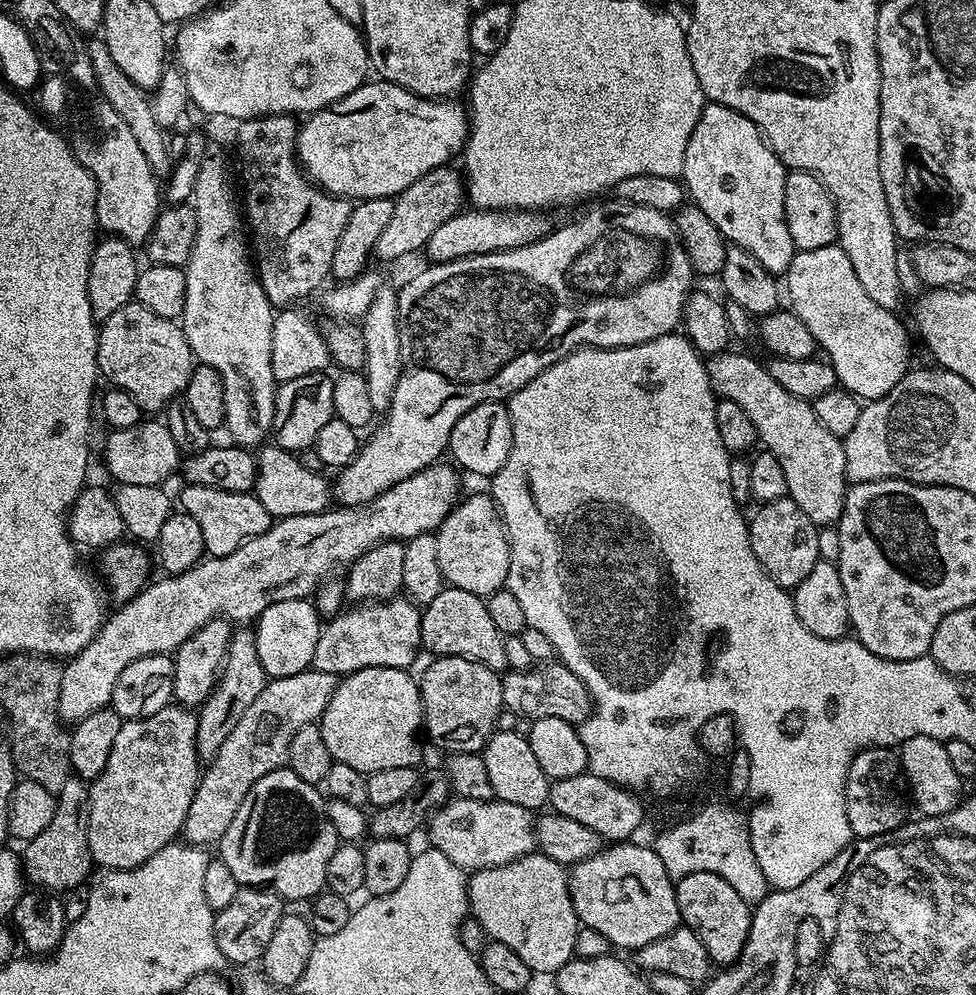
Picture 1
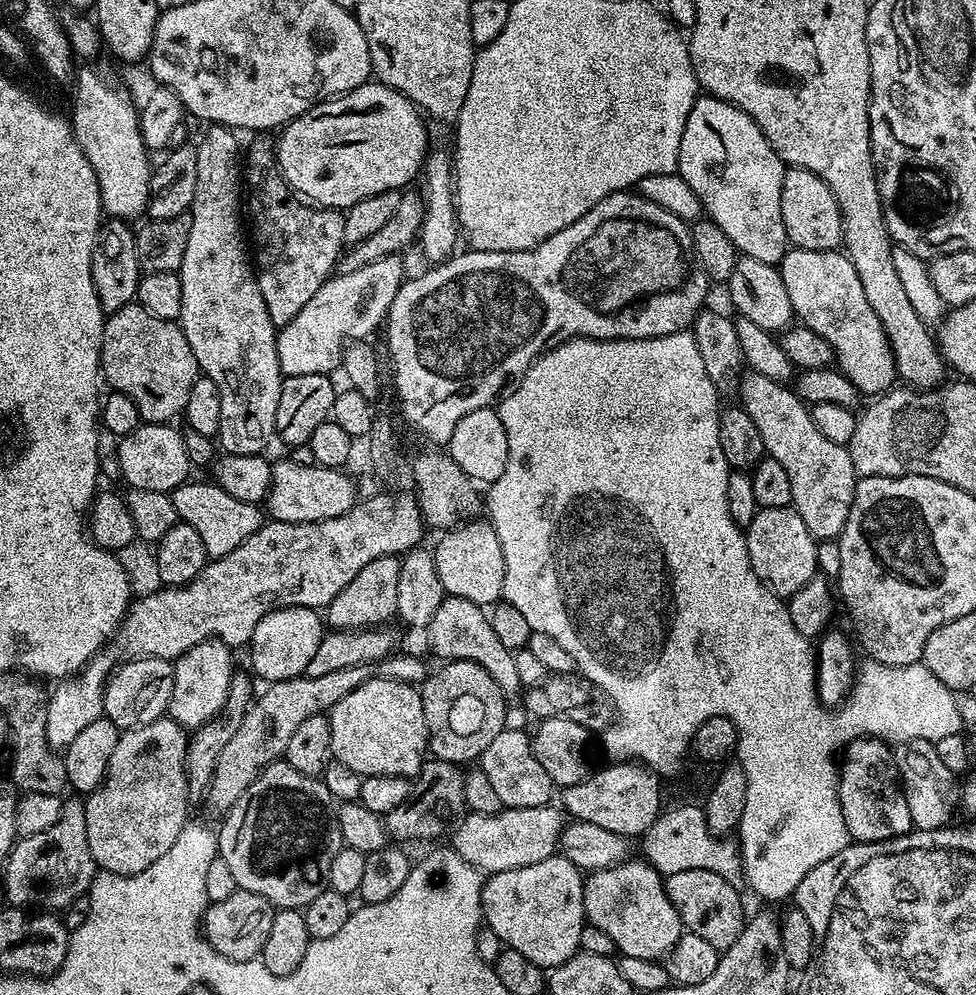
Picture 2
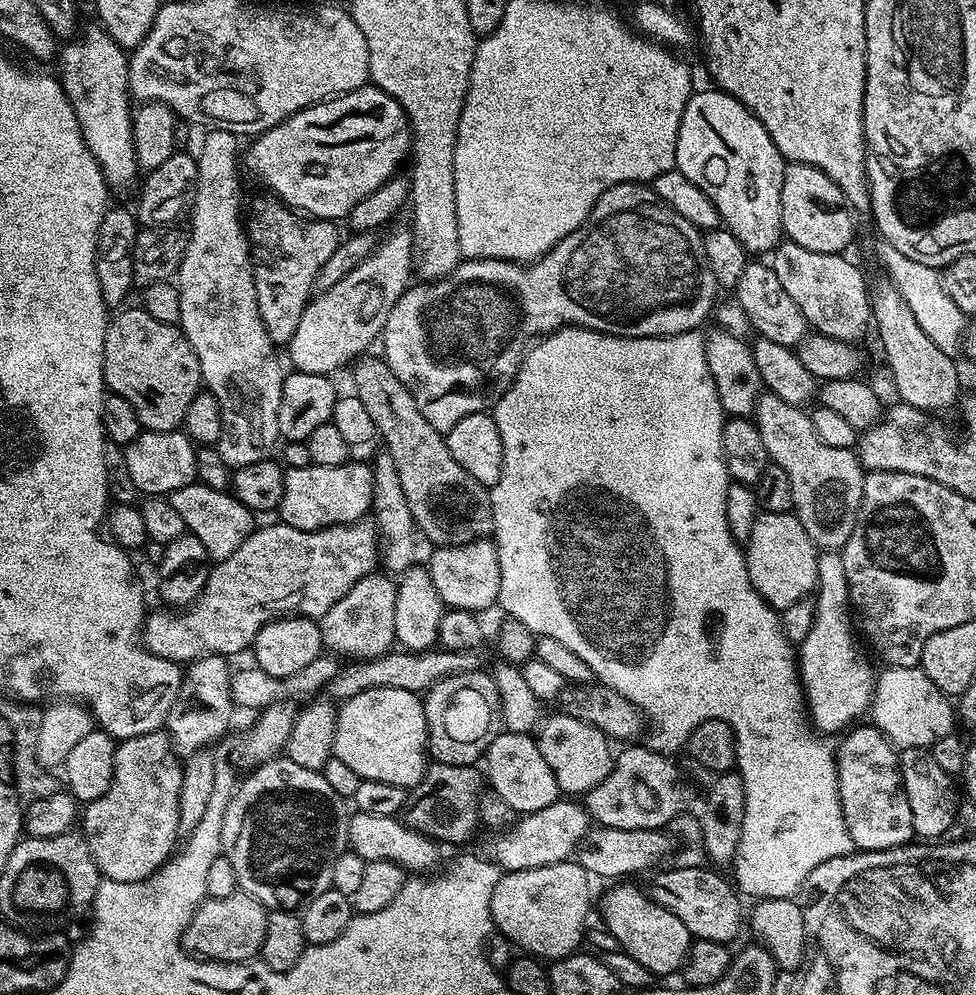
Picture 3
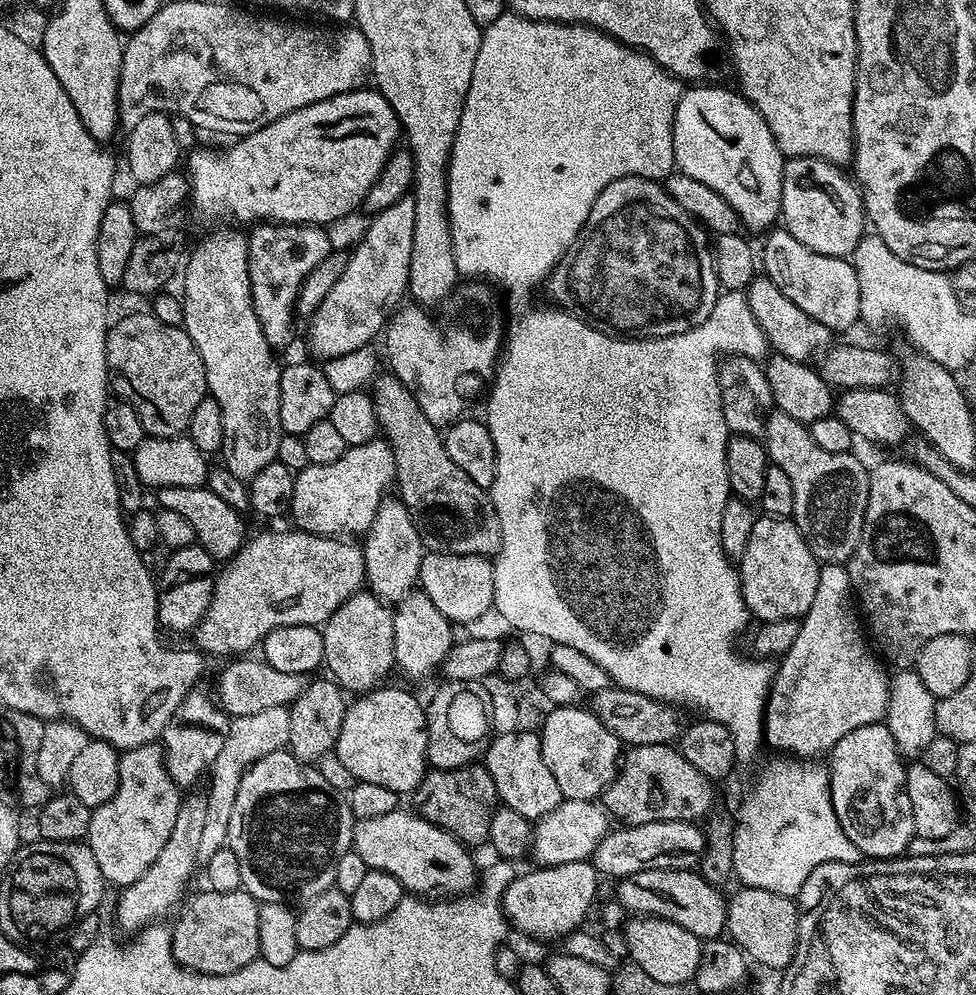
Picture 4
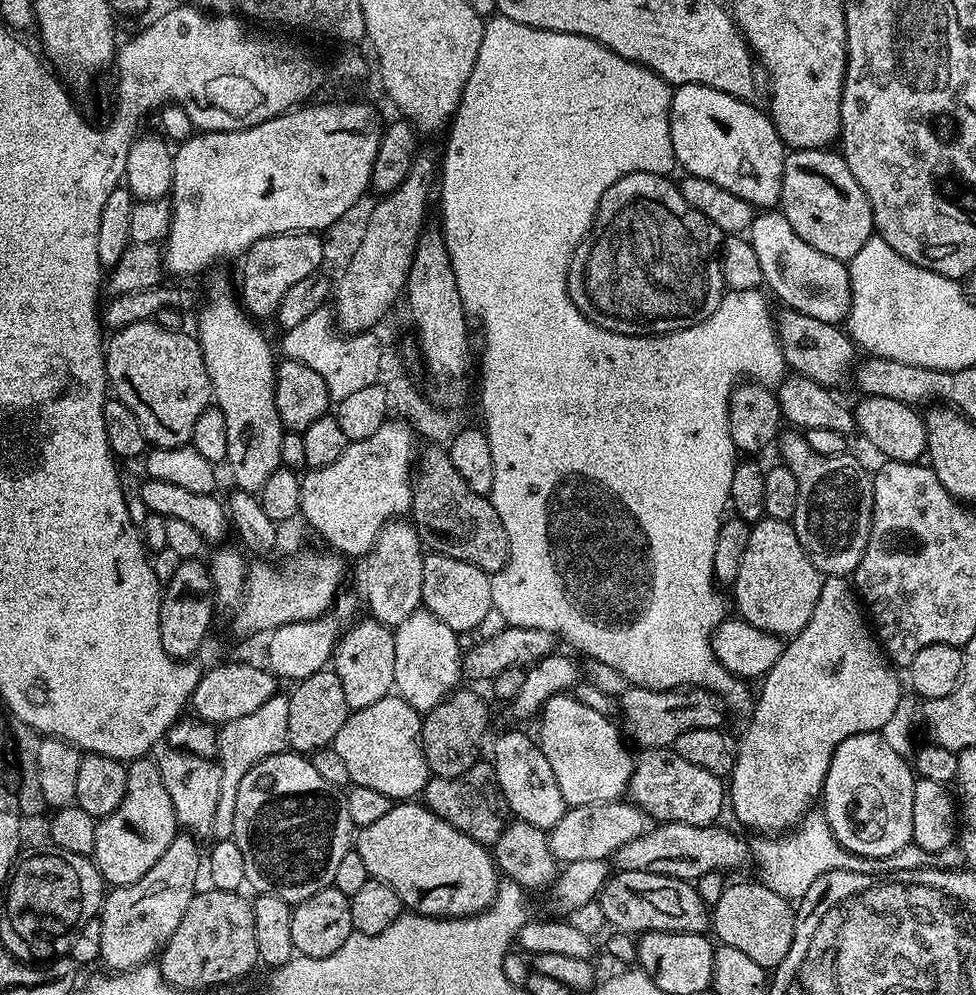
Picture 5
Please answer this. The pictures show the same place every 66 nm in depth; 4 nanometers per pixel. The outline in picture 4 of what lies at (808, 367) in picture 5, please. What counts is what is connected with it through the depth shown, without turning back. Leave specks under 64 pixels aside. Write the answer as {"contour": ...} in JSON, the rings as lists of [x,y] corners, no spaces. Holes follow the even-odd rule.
{"contour":[[[766,274],[757,275],[748,285],[746,295],[750,312],[754,314],[758,326],[762,326],[762,334],[767,338],[768,347],[773,353],[808,362],[812,360],[811,356],[819,357],[833,343],[833,329],[810,318],[806,310],[798,310],[798,306],[794,306],[794,302],[790,302],[790,298],[786,298],[786,294],[782,294],[782,290],[778,290],[778,286],[774,286],[774,282]]]}

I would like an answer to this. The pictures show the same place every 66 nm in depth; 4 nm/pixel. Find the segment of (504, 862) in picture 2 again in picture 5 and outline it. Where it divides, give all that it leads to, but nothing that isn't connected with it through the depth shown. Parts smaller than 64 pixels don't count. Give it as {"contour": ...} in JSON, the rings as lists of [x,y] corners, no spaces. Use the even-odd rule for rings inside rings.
{"contour":[[[623,799],[607,800],[569,807],[564,817],[548,832],[548,841],[557,861],[564,864],[573,864],[579,860],[607,861],[619,848],[626,846],[626,842],[642,838],[642,834],[646,834],[653,827],[653,818],[635,804]]]}

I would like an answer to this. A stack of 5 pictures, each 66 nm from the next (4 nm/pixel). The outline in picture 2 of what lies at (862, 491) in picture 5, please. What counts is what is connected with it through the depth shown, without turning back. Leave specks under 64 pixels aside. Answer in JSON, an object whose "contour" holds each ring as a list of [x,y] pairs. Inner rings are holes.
{"contour":[[[748,370],[739,377],[738,392],[739,388],[739,407],[754,418],[754,426],[758,426],[758,434],[762,434],[765,453],[782,462],[790,478],[791,507],[796,509],[802,522],[806,522],[806,530],[810,530],[817,541],[836,540],[846,526],[846,518],[850,518],[858,479],[847,447],[830,442],[830,438],[818,431],[809,405],[791,387]]]}

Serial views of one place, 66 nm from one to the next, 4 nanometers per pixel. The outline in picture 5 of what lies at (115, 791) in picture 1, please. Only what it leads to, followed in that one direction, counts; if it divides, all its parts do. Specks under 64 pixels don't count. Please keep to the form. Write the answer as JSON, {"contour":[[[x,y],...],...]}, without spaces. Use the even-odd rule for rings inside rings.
{"contour":[[[141,758],[127,765],[126,796],[114,814],[103,817],[96,825],[91,859],[104,878],[105,885],[133,884],[162,858],[166,846],[178,834],[178,825],[170,794],[162,786],[156,761]]]}

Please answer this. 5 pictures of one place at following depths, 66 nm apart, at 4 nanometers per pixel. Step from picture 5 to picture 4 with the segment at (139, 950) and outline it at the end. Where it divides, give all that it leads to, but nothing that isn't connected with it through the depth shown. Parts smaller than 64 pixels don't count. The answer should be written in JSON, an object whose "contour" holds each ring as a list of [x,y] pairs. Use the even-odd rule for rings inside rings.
{"contour":[[[188,794],[181,799],[178,818],[174,818],[174,830],[170,830],[170,838],[166,838],[166,846],[162,846],[158,858],[154,858],[150,870],[146,870],[146,874],[142,874],[138,882],[127,885],[121,891],[124,893],[116,904],[116,924],[122,931],[128,932],[127,934],[141,932],[143,928],[163,921],[165,919],[163,916],[171,917],[181,901],[185,899],[184,891],[188,888],[188,879],[191,878],[192,870],[196,864],[198,866],[200,860],[202,830],[206,830],[208,805],[207,795],[192,795],[196,794]],[[176,903],[178,903],[177,908]]]}

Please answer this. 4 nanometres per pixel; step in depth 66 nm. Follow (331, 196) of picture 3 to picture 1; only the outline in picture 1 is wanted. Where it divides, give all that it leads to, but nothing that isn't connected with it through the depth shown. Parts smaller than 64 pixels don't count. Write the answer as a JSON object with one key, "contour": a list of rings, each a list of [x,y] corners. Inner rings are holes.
{"contour":[[[379,78],[361,84],[360,88],[346,94],[320,111],[307,117],[305,124],[299,125],[296,134],[296,155],[313,184],[342,196],[352,202],[373,200],[374,198],[395,198],[406,186],[418,182],[418,178],[436,168],[445,167],[452,155],[459,153],[468,143],[470,116],[456,98],[425,98],[415,96],[389,80]]]}

